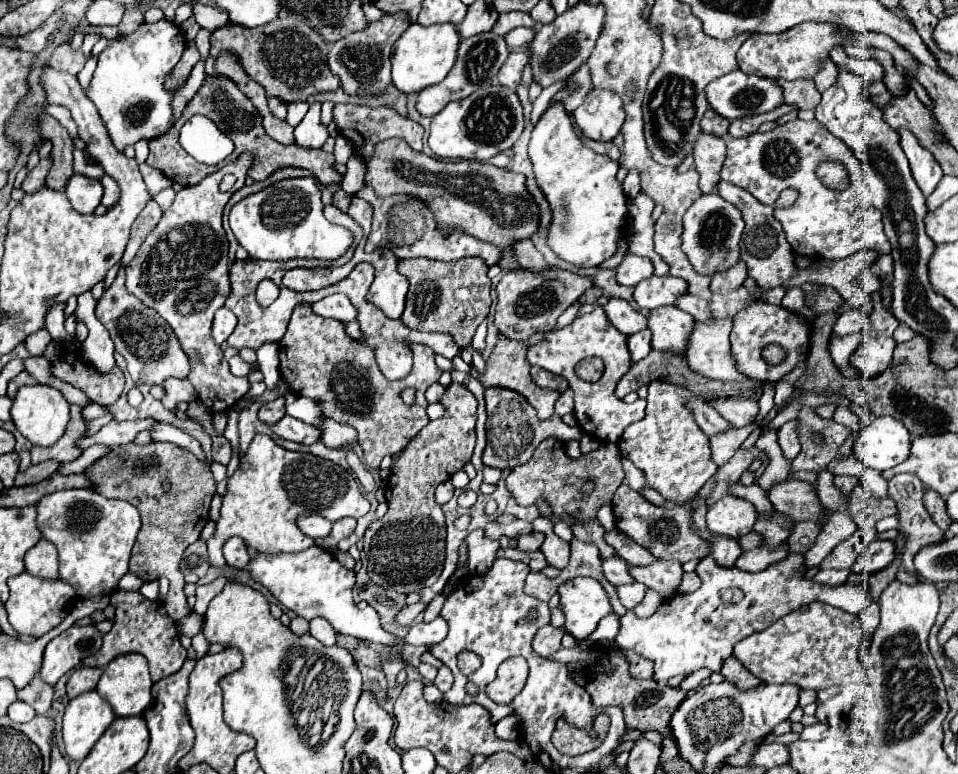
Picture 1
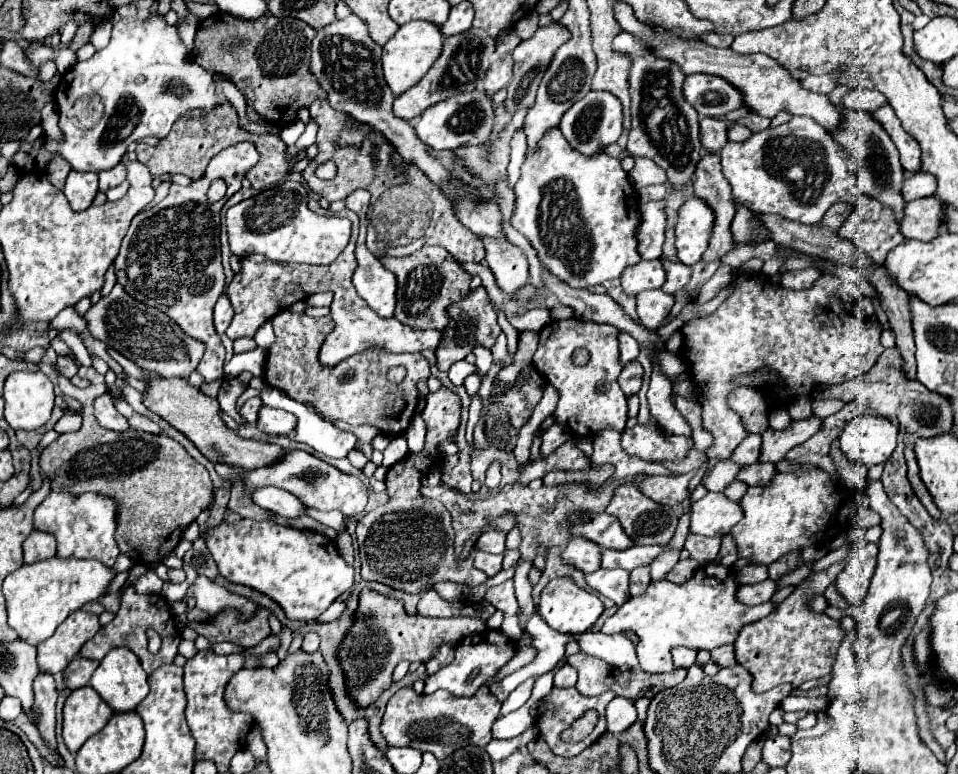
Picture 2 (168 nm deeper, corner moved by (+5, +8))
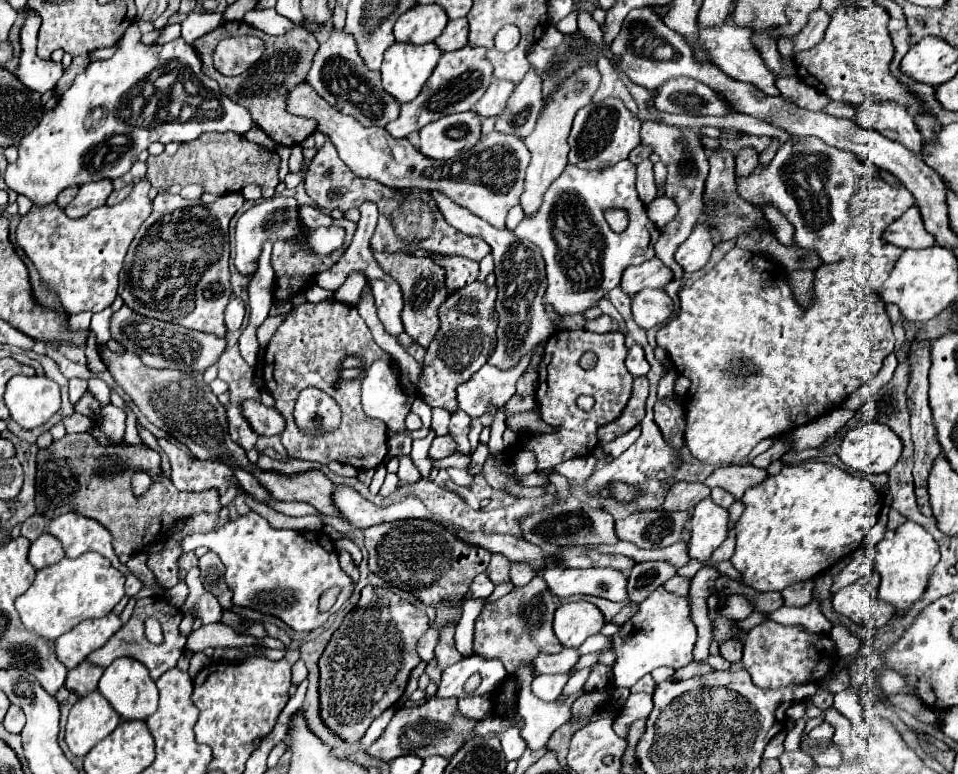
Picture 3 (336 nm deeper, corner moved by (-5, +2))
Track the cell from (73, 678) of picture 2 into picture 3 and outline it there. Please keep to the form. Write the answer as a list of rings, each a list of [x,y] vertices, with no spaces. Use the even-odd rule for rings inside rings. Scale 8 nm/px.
[[[83,661],[79,663],[75,669],[71,669],[67,673],[67,681],[65,681],[65,687],[75,693],[77,697],[85,697],[89,693],[93,693],[97,689],[97,683],[103,675],[103,667],[99,665],[93,665],[89,661]]]

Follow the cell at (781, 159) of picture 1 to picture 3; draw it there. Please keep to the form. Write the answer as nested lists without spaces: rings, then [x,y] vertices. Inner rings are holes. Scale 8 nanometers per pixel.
[[[793,137],[783,143],[767,167],[757,167],[753,175],[737,179],[737,193],[757,207],[763,203],[777,205],[795,229],[795,247],[819,251],[825,263],[841,259],[857,261],[861,279],[875,287],[881,287],[891,265],[903,253],[903,249],[883,243],[883,227],[915,203],[903,185],[893,187],[885,183],[857,155],[827,147],[815,137]],[[855,193],[857,209],[851,201]]]

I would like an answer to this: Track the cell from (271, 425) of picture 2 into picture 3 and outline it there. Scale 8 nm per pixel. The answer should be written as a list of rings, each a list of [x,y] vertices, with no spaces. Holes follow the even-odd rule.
[[[247,399],[247,401],[241,403],[241,415],[249,421],[251,429],[257,435],[271,437],[271,435],[281,435],[283,433],[283,427],[285,427],[283,417],[273,407],[265,407],[259,401]]]

